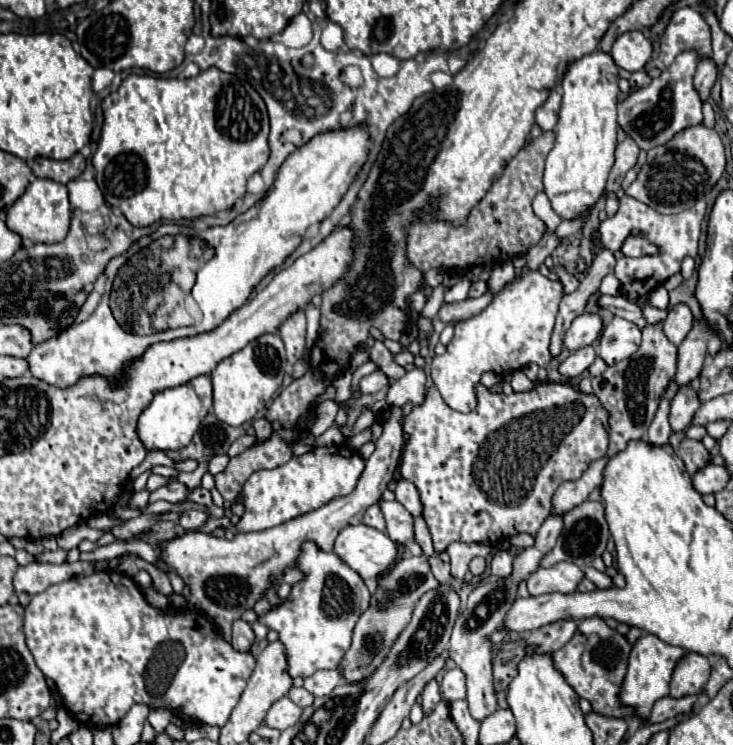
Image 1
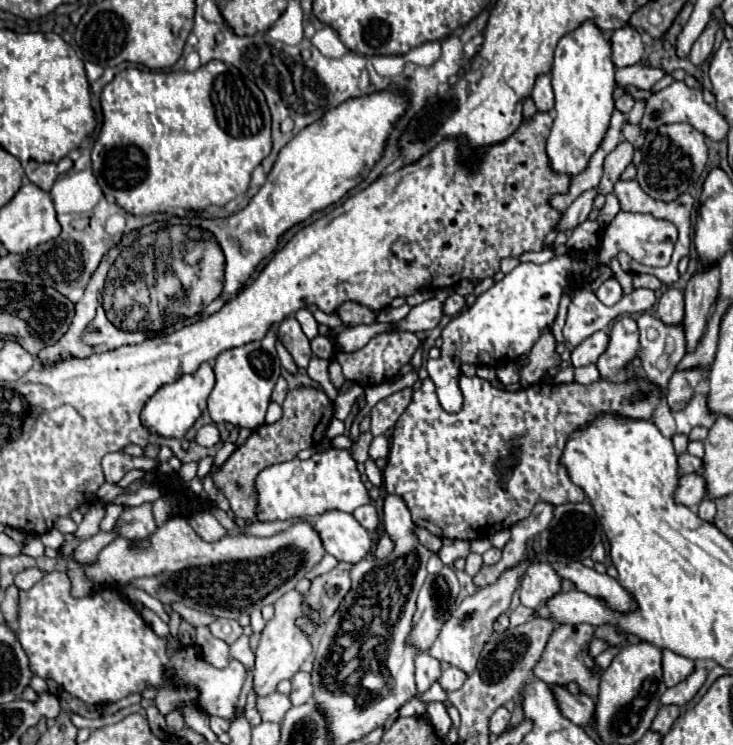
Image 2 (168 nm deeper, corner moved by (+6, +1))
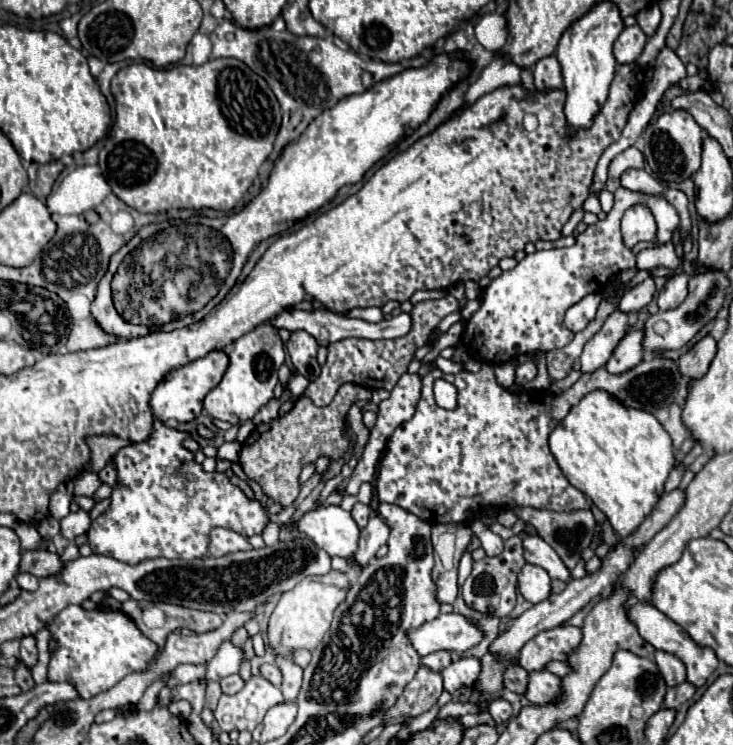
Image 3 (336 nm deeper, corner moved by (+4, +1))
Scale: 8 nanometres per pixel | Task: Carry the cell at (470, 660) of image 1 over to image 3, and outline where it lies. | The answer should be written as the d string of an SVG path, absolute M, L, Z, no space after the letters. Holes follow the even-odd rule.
M456 612L440 614L438 618L422 624L422 628L414 628L414 632L410 632L410 644L414 644L414 650L422 658L442 648L466 652L480 640L482 640L480 630Z

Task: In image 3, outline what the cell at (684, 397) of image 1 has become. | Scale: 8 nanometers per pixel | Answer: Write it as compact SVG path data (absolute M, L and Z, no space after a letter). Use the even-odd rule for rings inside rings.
M708 334L700 342L696 342L686 354L680 356L678 360L680 372L690 378L700 378L710 366L714 356L716 356L716 340L712 334Z

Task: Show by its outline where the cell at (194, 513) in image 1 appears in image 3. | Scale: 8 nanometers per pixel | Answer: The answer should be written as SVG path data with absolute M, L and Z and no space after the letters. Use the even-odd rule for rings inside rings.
M214 528L210 534L210 548L208 550L210 550L210 556L226 556L230 552L252 550L252 546L244 536L238 536L232 530Z

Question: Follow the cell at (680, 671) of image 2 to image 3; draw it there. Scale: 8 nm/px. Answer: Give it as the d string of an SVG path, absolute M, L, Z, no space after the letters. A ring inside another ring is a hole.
M658 650L654 654L654 662L656 662L656 666L658 666L658 670L664 676L668 686L678 686L678 684L682 684L686 680L686 666L684 666L684 662L680 658Z

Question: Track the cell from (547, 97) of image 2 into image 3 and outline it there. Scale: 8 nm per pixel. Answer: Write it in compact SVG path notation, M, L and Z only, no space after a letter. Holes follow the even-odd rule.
M554 54L538 60L532 68L532 74L534 74L534 82L538 90L562 88L562 68Z

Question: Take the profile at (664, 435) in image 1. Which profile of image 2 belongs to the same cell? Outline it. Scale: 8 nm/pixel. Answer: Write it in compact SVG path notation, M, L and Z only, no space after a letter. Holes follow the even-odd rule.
M644 312L640 314L640 358L644 364L646 378L660 388L668 388L672 372L676 372L678 362L684 358L684 330L682 326L666 326L656 316Z

